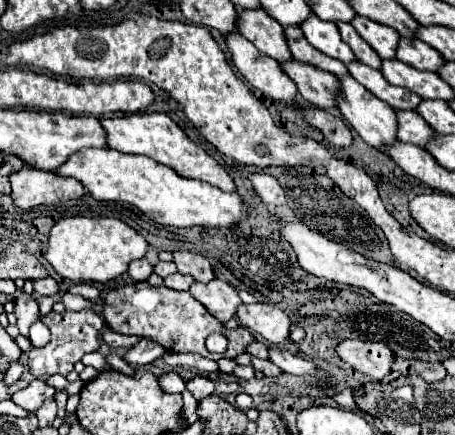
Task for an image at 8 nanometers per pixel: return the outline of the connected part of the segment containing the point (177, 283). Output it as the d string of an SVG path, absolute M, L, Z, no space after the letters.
M178 272L172 274L172 276L168 276L168 278L164 278L164 286L172 288L172 290L188 290L192 282L194 282L194 278L178 274Z

